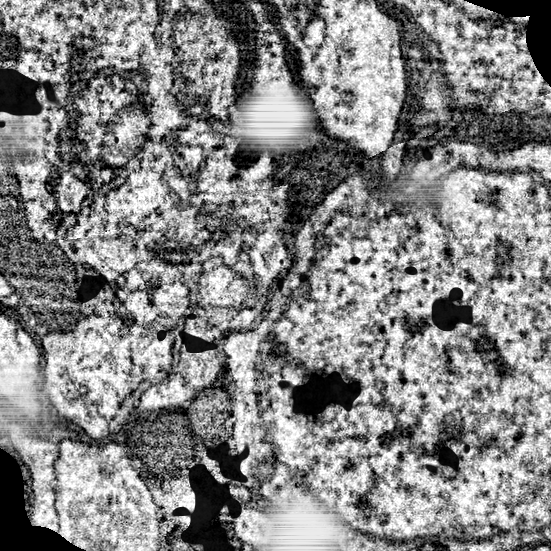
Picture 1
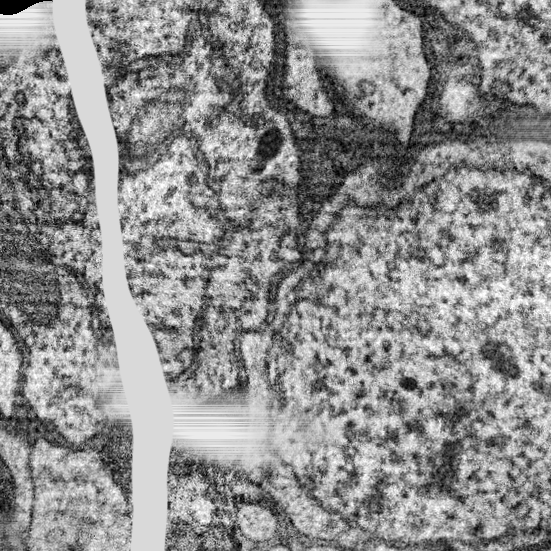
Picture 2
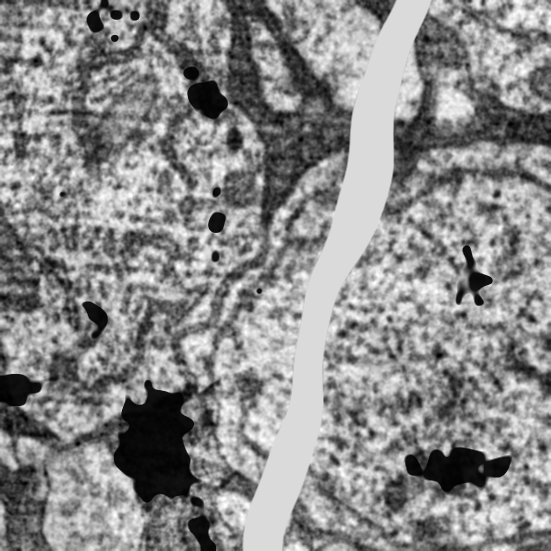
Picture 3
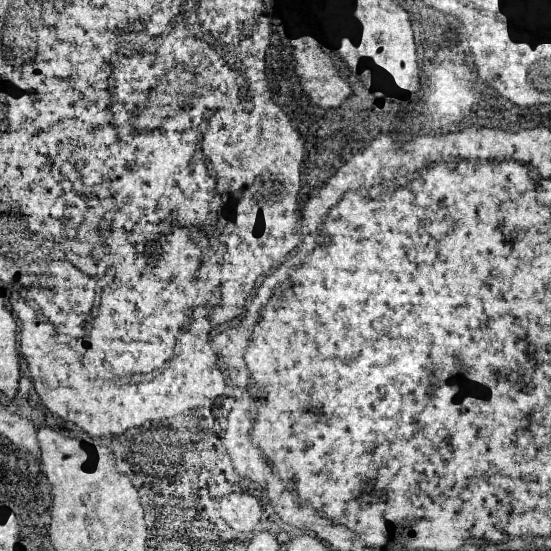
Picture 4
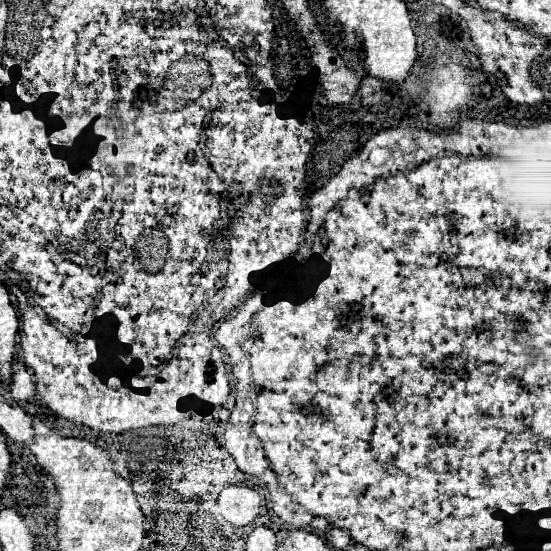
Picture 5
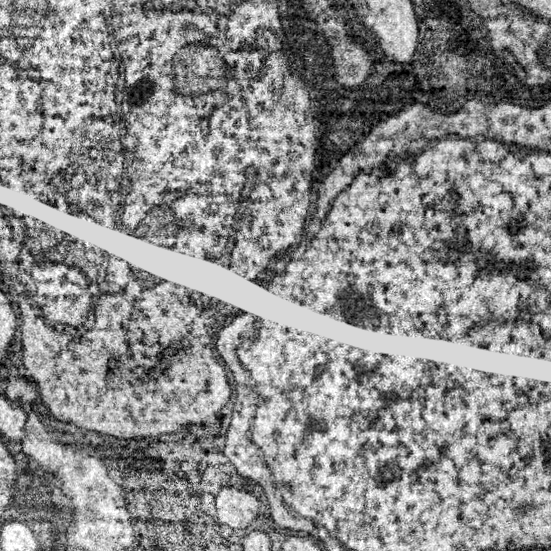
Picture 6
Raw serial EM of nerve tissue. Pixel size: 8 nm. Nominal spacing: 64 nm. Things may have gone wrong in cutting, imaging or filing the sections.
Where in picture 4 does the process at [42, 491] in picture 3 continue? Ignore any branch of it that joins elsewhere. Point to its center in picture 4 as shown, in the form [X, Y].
[23, 435]

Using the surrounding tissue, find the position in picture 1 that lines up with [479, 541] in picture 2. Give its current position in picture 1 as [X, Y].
[468, 541]

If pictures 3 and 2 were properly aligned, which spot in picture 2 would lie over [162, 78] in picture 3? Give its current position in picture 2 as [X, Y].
[209, 75]

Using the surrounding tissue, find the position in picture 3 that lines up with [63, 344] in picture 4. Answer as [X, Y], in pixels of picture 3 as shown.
[36, 345]

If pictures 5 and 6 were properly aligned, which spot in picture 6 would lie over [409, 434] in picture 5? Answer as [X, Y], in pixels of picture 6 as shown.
[406, 443]

